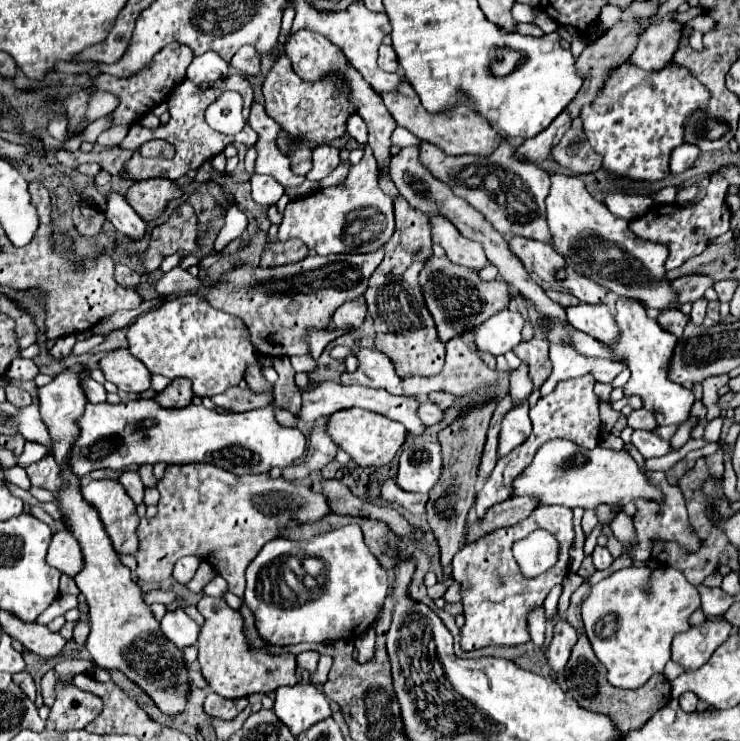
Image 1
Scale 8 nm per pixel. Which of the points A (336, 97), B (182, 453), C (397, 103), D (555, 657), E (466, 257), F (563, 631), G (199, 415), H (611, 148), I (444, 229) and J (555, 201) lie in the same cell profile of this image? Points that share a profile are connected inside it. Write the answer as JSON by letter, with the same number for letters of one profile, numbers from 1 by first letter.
{"A":1,"B":2,"C":3,"D":4,"E":5,"F":4,"G":2,"H":6,"I":5,"J":7}

